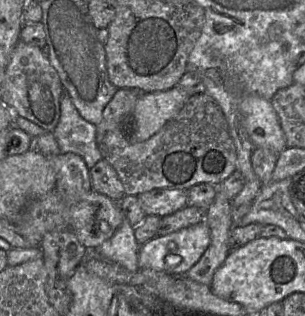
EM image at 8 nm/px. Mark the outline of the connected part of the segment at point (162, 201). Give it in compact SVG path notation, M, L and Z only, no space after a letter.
M159 188L137 196L146 215L167 216L188 204L188 190Z

